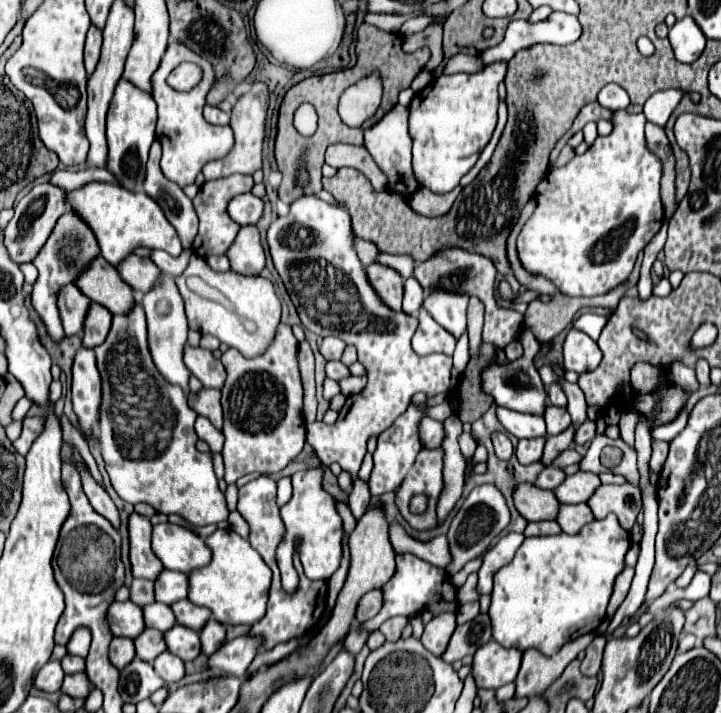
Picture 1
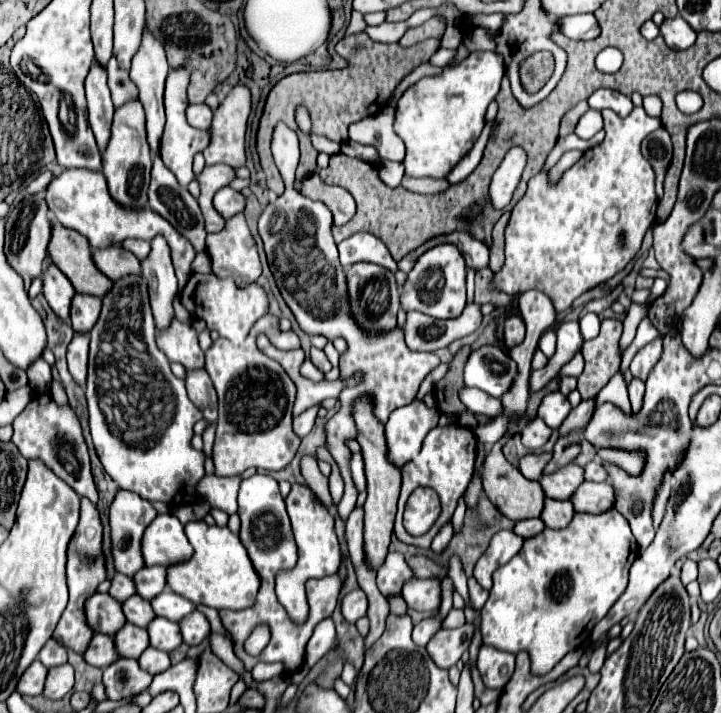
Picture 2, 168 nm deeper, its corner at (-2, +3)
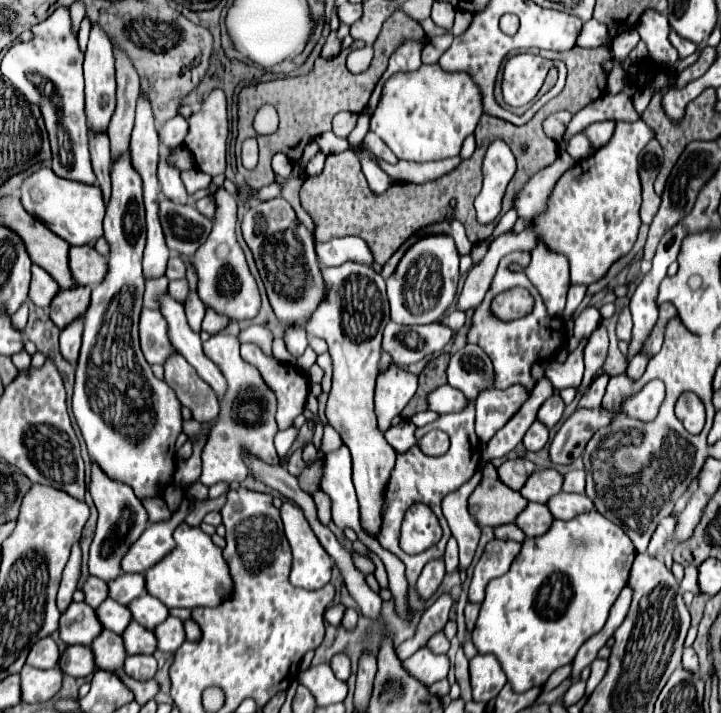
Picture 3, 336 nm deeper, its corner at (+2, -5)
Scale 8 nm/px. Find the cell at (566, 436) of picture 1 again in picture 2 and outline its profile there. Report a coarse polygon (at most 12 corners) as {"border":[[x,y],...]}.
{"border":[[596,398],[582,400],[560,426],[560,434],[584,428],[596,410]]}

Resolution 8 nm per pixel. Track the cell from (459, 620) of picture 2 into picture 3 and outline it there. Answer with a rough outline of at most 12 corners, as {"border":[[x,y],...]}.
{"border":[[444,630],[428,640],[430,650],[446,654],[450,650],[450,640]]}

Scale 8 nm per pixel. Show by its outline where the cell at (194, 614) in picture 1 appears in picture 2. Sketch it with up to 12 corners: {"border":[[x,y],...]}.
{"border":[[166,588],[152,598],[156,616],[182,620],[196,608]]}

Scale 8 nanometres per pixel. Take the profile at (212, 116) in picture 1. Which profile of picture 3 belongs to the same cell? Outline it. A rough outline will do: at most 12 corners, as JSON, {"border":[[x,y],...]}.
{"border":[[178,114],[160,128],[162,146],[182,146],[188,120]]}

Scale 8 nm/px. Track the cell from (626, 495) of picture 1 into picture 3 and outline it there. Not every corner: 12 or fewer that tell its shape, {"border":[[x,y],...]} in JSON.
{"border":[[562,492],[546,506],[558,520],[594,510],[586,494]]}

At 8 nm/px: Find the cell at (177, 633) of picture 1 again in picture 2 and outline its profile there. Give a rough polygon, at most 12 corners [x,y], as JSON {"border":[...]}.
{"border":[[154,618],[146,632],[150,646],[170,652],[182,644],[180,628]]}

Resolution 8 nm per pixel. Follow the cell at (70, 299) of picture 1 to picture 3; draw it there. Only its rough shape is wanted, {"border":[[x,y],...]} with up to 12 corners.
{"border":[[32,266],[30,300],[50,308],[60,292],[58,282]]}

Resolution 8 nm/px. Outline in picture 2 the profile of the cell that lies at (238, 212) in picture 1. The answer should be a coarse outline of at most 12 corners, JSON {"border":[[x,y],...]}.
{"border":[[226,186],[214,194],[214,208],[228,220],[244,210],[244,196]]}

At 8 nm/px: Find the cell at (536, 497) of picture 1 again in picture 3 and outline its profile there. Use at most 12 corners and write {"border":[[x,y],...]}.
{"border":[[492,464],[470,496],[480,526],[516,520],[528,500],[502,484]]}

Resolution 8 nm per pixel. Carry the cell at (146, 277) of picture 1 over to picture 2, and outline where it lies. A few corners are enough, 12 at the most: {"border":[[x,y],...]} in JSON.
{"border":[[122,246],[94,250],[94,262],[112,282],[140,274],[140,260]]}

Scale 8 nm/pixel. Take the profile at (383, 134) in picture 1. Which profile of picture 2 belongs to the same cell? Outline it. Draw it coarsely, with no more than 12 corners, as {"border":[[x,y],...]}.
{"border":[[394,108],[348,126],[348,138],[370,144],[380,158],[402,162]]}

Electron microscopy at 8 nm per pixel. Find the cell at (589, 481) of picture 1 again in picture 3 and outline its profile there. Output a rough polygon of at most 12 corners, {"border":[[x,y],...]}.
{"border":[[554,468],[534,472],[520,492],[546,504],[562,492],[564,476]]}

